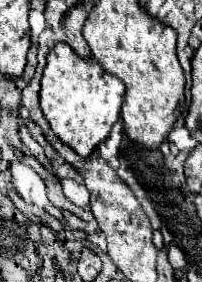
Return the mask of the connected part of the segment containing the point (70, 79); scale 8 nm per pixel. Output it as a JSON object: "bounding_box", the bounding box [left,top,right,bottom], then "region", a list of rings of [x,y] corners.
{"bounding_box":[40,44,124,158],"region":[[[56,44],[48,52],[46,60],[40,90],[40,108],[44,118],[64,144],[86,158],[108,138],[114,122],[120,118],[124,84],[116,76],[106,74],[98,62],[94,64],[76,56],[68,44]]]}

